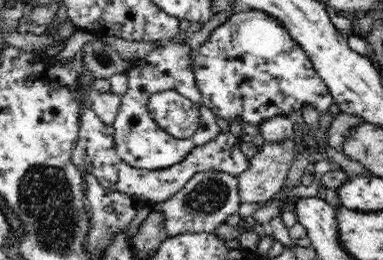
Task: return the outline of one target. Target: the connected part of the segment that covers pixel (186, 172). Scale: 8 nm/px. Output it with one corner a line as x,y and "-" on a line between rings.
82,105
79,111
80,132
78,141
72,149
71,161
82,173
88,173
97,178
98,182
107,190
137,195
155,203
162,203
182,190
196,173
216,170
236,177
241,172
248,170
250,164
240,149
239,140
231,133
221,132
212,142
190,151
179,163
168,168
160,170
135,169
127,165
116,153
113,138
114,127
104,124
90,107

